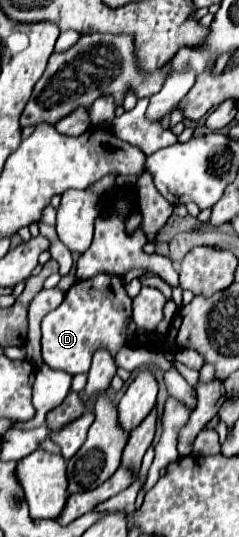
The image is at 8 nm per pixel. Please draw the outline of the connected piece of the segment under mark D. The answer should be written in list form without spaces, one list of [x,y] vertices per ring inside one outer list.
[[[97,275],[91,281],[77,281],[67,291],[63,303],[55,311],[47,313],[41,321],[41,331],[43,331],[41,355],[45,365],[57,371],[65,371],[69,375],[87,373],[91,365],[91,357],[97,349],[107,347],[115,355],[125,345],[125,329],[129,323],[129,315],[131,315],[131,301],[129,297],[125,297],[125,285],[119,275]]]

